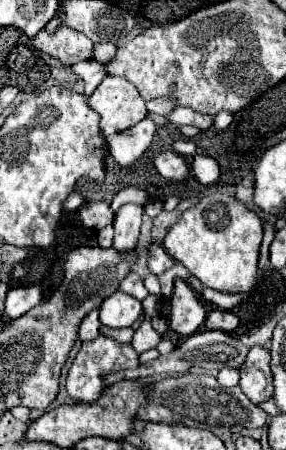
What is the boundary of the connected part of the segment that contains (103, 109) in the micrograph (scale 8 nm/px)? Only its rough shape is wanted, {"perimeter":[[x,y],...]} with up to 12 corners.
{"perimeter":[[107,75],[89,97],[107,137],[145,119],[145,99]]}

